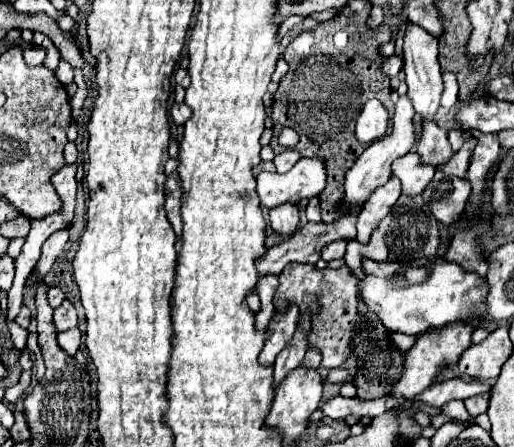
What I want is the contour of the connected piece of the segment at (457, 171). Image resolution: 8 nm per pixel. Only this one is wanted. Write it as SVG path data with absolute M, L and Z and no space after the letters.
M470 137L466 139L466 143L462 145L460 151L454 153L454 157L442 167L442 171L446 175L452 175L452 177L464 177L466 175L466 169L468 169L468 161L470 161L470 155L472 155L472 149L476 147L476 139Z

